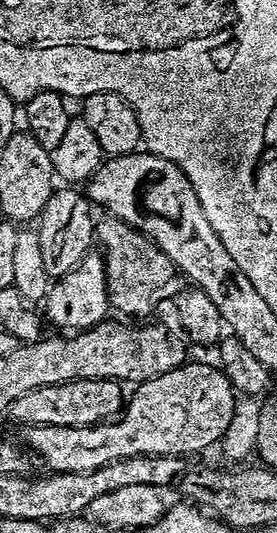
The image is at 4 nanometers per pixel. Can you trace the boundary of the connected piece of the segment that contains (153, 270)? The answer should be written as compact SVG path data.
M105 215L105 220L95 225L94 236L102 249L105 262L106 282L108 283L108 302L113 309L121 312L119 315L124 318L148 318L152 312L152 307L156 304L156 299L160 296L160 291L172 280L172 275L177 275L178 269L172 263L171 258L156 245L150 237L139 232L137 228L131 228L126 222L114 215Z

